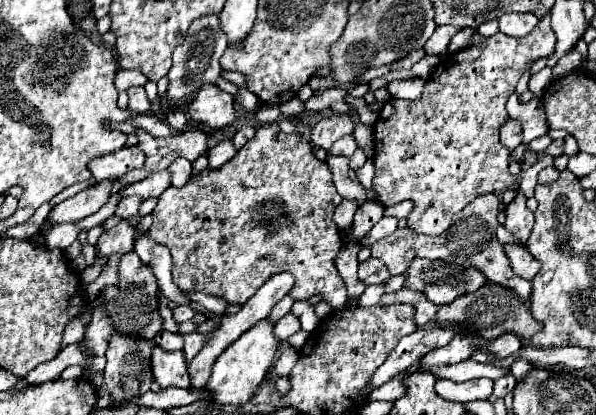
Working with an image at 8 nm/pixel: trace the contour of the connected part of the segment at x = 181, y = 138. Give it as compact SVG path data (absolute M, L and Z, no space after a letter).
M138 128L134 134L138 136L138 148L142 148L142 152L146 154L146 162L140 170L132 170L118 178L118 184L138 182L154 172L160 172L170 166L172 160L178 156L194 162L208 150L208 134L204 130L186 130L166 138L156 138L142 128Z

